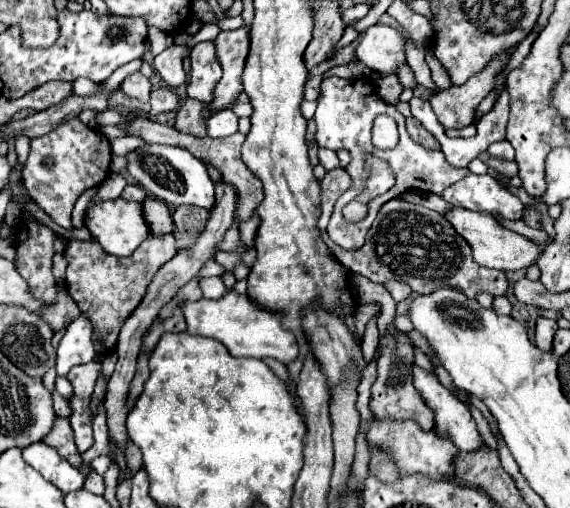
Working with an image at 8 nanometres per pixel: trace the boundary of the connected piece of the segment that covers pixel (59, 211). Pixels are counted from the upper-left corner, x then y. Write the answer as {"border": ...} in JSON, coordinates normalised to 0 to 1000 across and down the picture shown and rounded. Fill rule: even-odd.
{"border":[[[125,232],[104,244],[79,268],[65,268],[54,276],[51,311],[44,319],[40,354],[47,378],[61,394],[61,402],[86,421],[104,445],[125,449],[125,413],[135,390],[156,374],[174,366],[191,343],[195,327],[195,283],[191,276],[156,248],[149,248],[139,232]]]}

